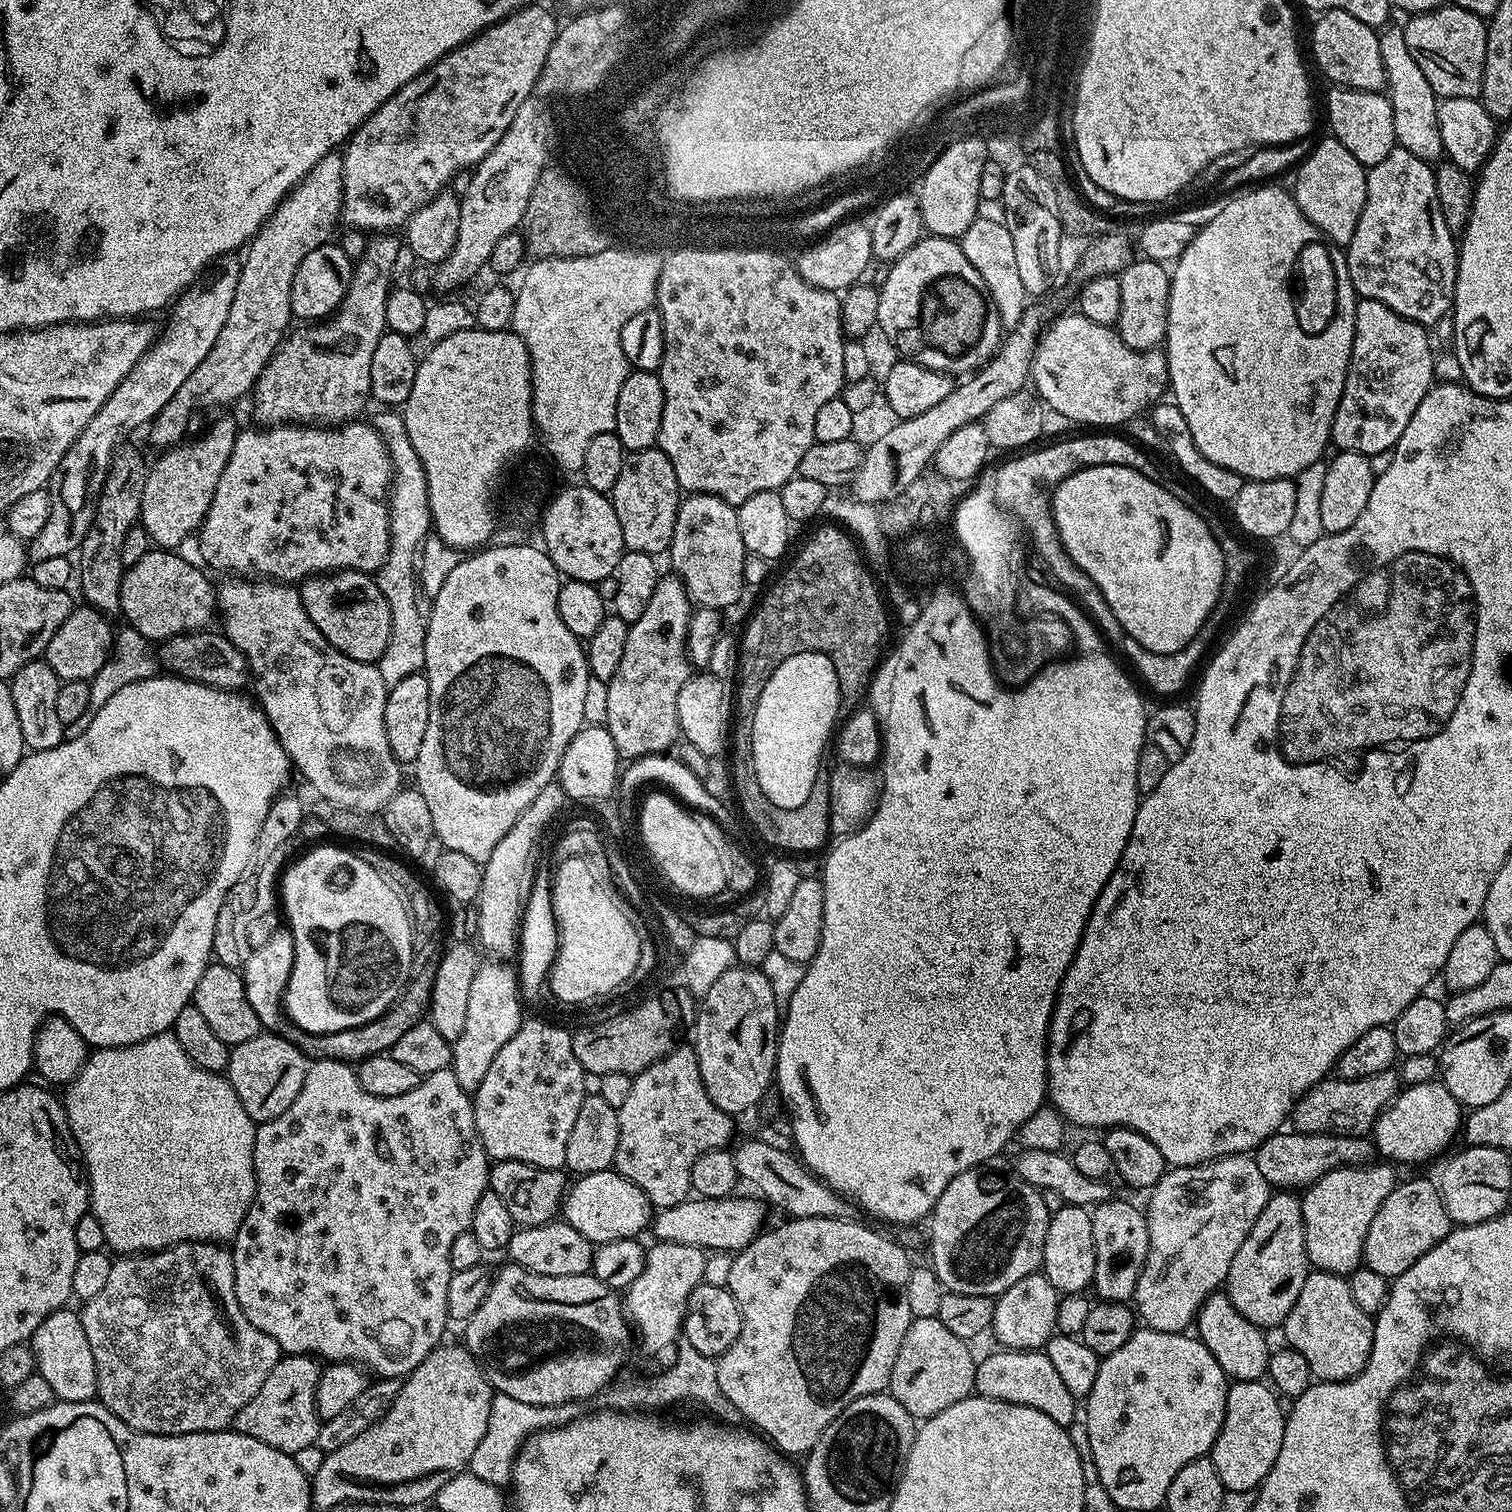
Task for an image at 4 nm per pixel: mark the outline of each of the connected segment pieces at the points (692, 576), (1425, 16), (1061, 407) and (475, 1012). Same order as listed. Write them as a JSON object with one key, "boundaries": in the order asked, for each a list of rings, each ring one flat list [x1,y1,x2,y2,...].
{"boundaries":[[[705,492,688,494,681,499,666,556,672,559,671,571,684,583,693,605,727,610,731,604,738,603,740,591,746,588,745,555,742,530,738,530,738,511,733,505]],[[1448,2,1432,12,1418,12,1407,19,1408,24,1403,25,1406,46,1410,46,1414,62,1418,62,1422,74,1426,74,1426,82,1430,82,1437,97,1479,97,1486,66,1488,25,1485,17,1462,10,1462,6,1455,2]],[[1072,310,1069,316,1060,316,1041,331,1040,340,1036,343,1036,353,1032,359,1031,387,1035,395,1049,409,1060,416,1073,420,1076,424,1097,424,1097,429,1112,430,1115,424,1124,426,1128,420,1141,415,1145,410,1165,395,1168,388,1168,360,1163,351,1153,350,1139,352,1126,342,1122,342,1120,333,1115,327,1098,326,1090,318,1081,316,1079,311]],[[508,962,488,963,492,964,481,963,476,969,470,986,470,1003,466,1006,466,1030,452,1044,452,1073,458,1078,458,1086,470,1094,478,1090,482,1078,486,1078,486,1070,490,1070,490,1062,494,1062,498,1050,506,1046,526,1016,520,1009,522,993,517,969]]]}

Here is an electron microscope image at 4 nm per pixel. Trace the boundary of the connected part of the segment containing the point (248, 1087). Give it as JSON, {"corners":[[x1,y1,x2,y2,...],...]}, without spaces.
{"corners":[[261,1031,259,1036,250,1038,250,1042,231,1045,228,1054,228,1071,226,1073,234,1094,238,1094,246,1114,256,1121,257,1125,278,1118,282,1110,288,1109,290,1102,298,1098,302,1082,306,1082,309,1059,303,1056,286,1038,273,1036,271,1032]]}

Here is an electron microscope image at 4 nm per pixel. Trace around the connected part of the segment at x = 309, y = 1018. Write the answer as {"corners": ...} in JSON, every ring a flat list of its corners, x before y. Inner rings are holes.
{"corners":[[316,848,289,866,288,873,284,876,284,884,282,880,282,912,286,917,287,927,292,929,292,937,294,938,294,958,290,962,292,973,288,976,288,989,282,992,282,1008,288,1019,298,1025,303,1032,313,1034,337,1032,354,1026,362,1026,371,1020,380,1020,384,1011,400,997,414,968,410,918,406,914,404,904,398,898,398,894,394,894,391,884,387,884,380,877,378,870,374,870,374,866,368,863,363,855,355,856,354,853,347,852,344,848]]}

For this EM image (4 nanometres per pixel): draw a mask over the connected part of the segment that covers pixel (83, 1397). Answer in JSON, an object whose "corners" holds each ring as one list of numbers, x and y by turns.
{"corners":[[68,1306,60,1308,45,1318,42,1326,38,1326,38,1330,34,1330,30,1347,36,1359,36,1370,39,1376,46,1378,48,1385,53,1388,57,1401,86,1402,87,1400,96,1400,98,1378,94,1366,94,1353,90,1350,90,1341,86,1339,86,1330,80,1321,80,1312,76,1310,71,1312,70,1309,71,1307]]}

